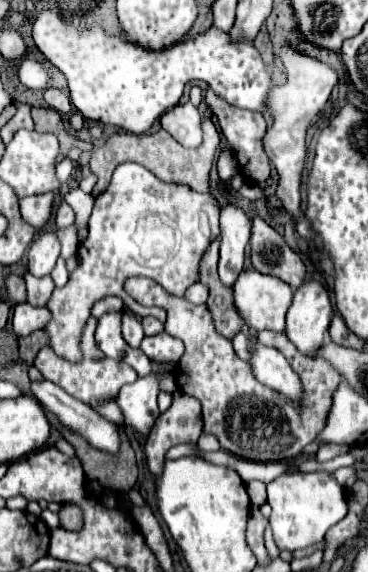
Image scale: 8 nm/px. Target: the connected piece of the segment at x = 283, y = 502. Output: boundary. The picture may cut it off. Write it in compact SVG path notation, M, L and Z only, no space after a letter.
M310 472L310 474L282 474L268 486L268 504L272 506L270 528L274 542L280 550L302 550L306 546L318 544L324 540L324 534L330 526L338 524L346 512L346 492L328 472Z

